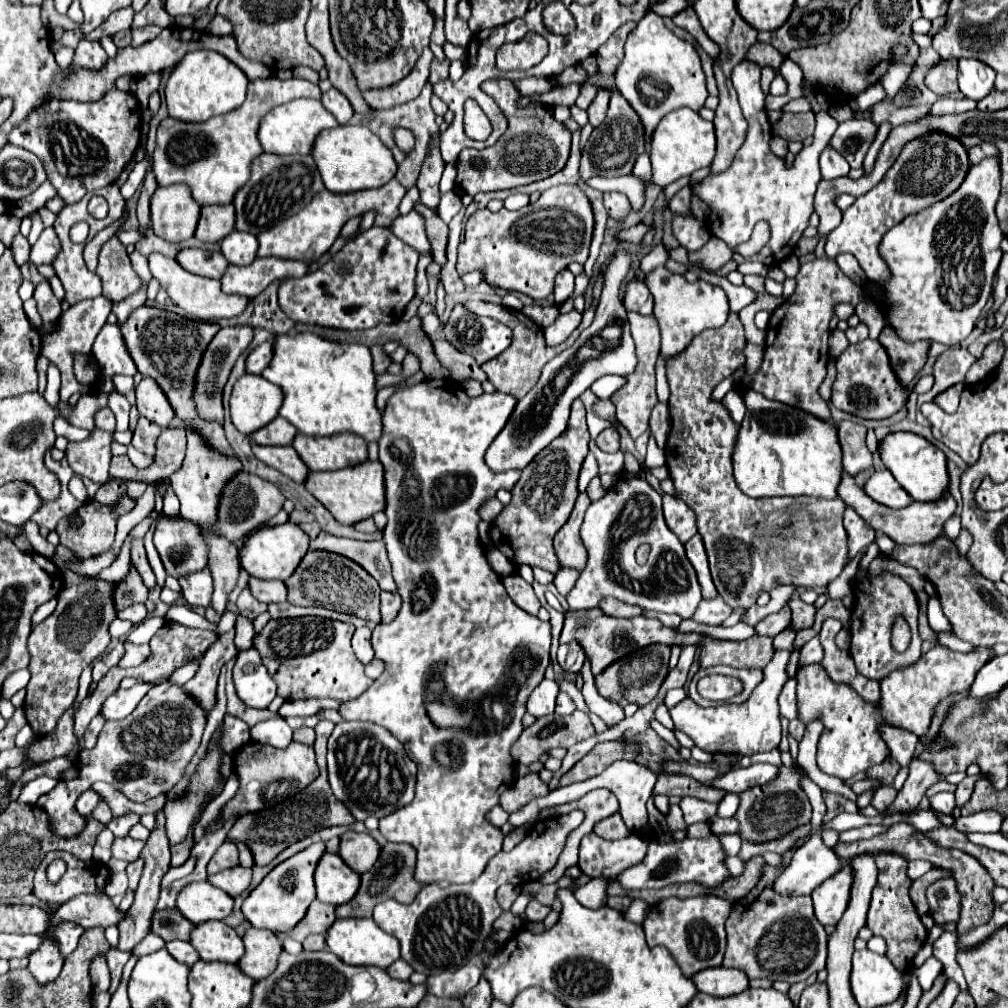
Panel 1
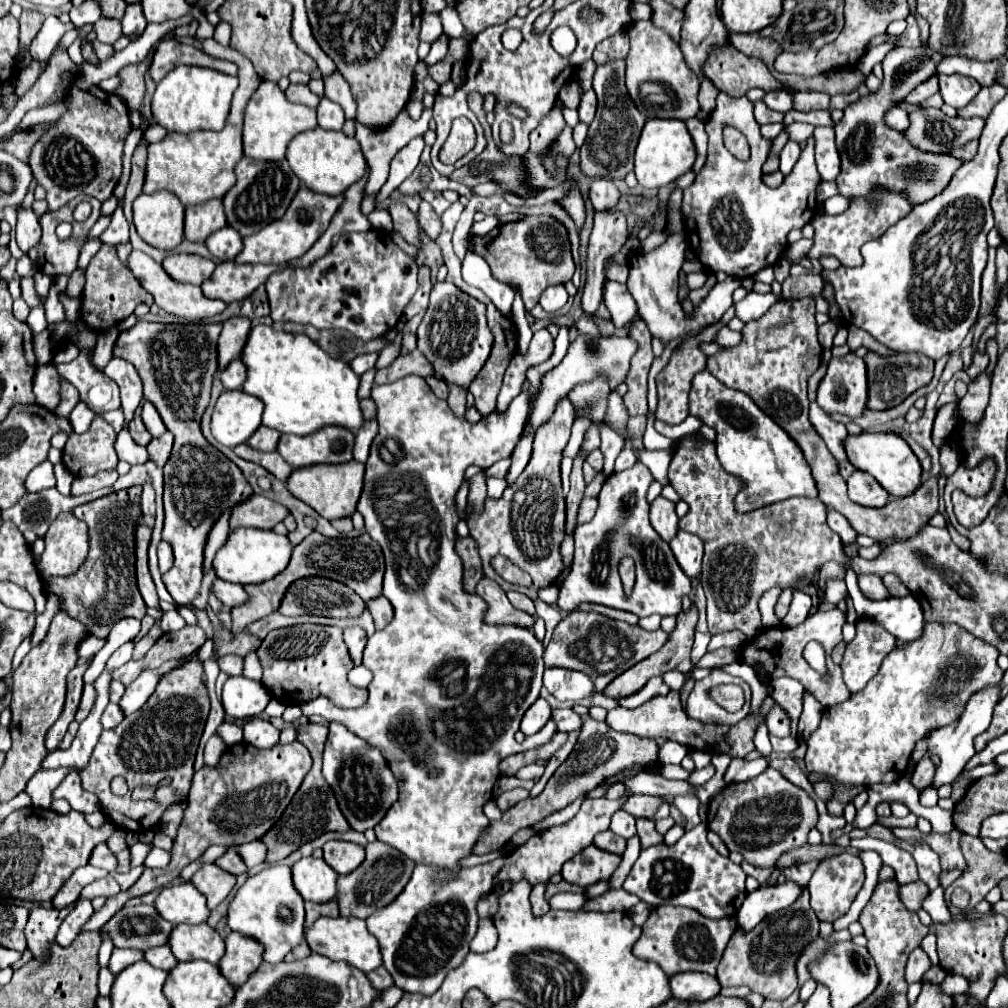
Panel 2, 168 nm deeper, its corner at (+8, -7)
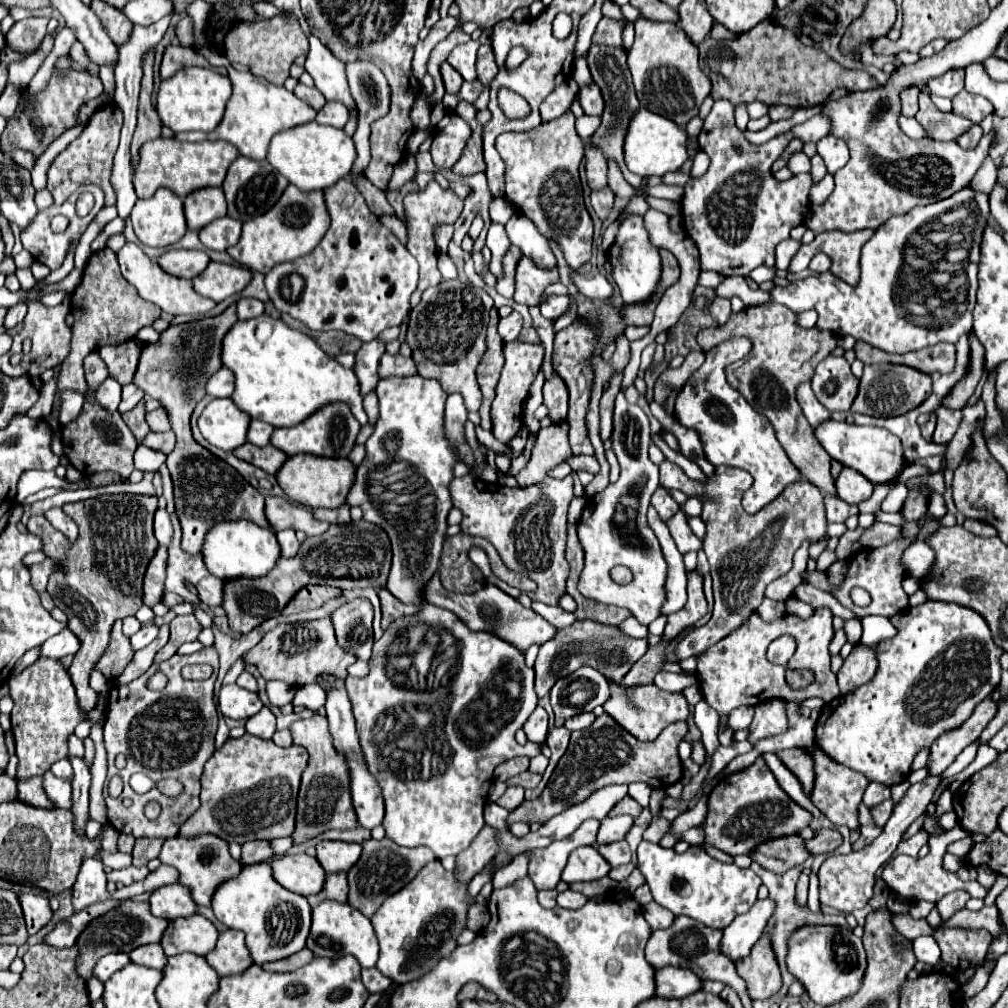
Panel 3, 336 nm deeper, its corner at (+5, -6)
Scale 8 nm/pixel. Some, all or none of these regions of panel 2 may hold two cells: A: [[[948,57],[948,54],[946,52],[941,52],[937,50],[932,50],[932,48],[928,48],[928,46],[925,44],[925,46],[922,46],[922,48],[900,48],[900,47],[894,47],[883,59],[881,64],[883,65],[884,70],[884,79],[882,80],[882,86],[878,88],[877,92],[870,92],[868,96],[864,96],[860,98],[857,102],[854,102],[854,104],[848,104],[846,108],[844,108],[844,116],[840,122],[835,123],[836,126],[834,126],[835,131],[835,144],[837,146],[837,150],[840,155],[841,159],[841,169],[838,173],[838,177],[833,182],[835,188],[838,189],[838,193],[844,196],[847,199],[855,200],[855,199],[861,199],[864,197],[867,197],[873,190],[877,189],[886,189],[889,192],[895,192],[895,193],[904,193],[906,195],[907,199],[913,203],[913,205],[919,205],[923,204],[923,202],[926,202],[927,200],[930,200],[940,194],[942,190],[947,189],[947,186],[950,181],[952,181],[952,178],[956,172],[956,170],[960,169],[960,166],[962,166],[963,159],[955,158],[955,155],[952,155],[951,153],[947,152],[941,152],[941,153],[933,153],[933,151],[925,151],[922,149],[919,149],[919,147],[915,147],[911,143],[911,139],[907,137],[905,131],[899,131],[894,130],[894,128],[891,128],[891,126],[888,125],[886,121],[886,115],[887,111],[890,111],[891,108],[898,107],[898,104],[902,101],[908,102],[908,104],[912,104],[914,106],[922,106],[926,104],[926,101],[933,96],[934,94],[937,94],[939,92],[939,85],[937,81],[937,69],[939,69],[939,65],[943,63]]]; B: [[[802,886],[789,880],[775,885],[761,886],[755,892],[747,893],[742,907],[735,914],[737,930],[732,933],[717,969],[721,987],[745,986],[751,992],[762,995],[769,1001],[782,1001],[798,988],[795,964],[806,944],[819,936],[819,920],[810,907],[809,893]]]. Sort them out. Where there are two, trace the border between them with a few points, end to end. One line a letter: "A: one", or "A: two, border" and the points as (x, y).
A: two, border (936, 75), (934, 74), (919, 83), (905, 96), (905, 99)
B: two, border (804, 891), (788, 907), (767, 915), (747, 932), (737, 929)

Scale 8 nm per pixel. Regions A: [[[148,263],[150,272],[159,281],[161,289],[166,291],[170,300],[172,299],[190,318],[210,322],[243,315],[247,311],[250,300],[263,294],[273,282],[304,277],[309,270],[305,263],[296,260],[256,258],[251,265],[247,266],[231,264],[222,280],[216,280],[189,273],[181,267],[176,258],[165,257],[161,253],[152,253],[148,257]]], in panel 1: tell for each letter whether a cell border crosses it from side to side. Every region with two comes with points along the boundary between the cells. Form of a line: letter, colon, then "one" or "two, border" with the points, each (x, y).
A: two, border (221, 280), (220, 287), (225, 292), (242, 294), (250, 299)

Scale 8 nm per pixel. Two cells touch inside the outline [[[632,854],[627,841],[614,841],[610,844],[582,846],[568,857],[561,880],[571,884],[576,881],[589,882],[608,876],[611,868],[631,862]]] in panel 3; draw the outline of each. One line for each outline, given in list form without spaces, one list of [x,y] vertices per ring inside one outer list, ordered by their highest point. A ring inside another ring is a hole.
[[[625,840],[614,841],[610,844],[596,844],[596,849],[612,868],[631,862],[630,846]]]
[[[582,846],[568,857],[561,880],[568,884],[595,881],[608,876],[611,868],[604,857],[600,856],[596,846]]]

